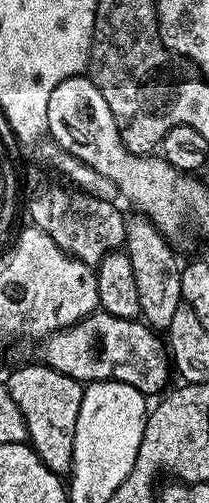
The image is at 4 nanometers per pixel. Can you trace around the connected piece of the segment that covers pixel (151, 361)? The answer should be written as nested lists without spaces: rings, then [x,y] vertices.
[[[99,310],[72,327],[45,337],[40,344],[40,360],[74,380],[124,382],[128,386],[136,386],[136,390],[147,397],[154,398],[167,387],[165,384],[169,382],[170,374],[172,376],[172,360],[167,345],[161,339],[158,341],[158,336],[159,333],[141,319],[116,318]]]

